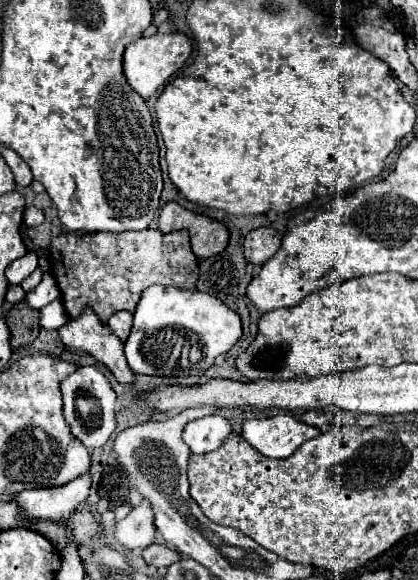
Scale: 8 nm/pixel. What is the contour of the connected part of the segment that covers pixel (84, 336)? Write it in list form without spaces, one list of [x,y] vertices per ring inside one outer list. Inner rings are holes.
[[[86,308],[76,320],[68,320],[58,330],[58,336],[64,346],[84,350],[108,366],[120,384],[136,384],[136,374],[130,370],[124,356],[124,342],[114,336],[90,308]]]

